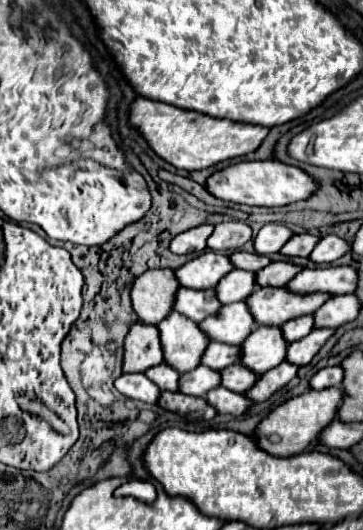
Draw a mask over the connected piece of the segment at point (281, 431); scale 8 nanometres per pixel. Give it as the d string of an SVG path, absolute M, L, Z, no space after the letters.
M327 387L321 391L307 391L303 395L291 397L279 407L275 407L253 431L257 445L275 457L291 457L307 449L311 441L317 441L321 429L329 425L331 419L337 415L337 407L341 405L343 391L337 387Z

